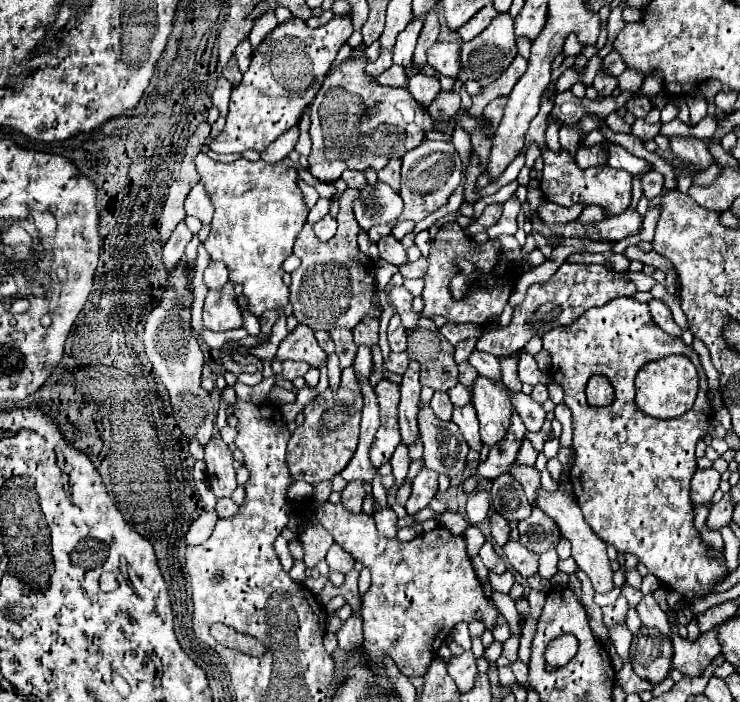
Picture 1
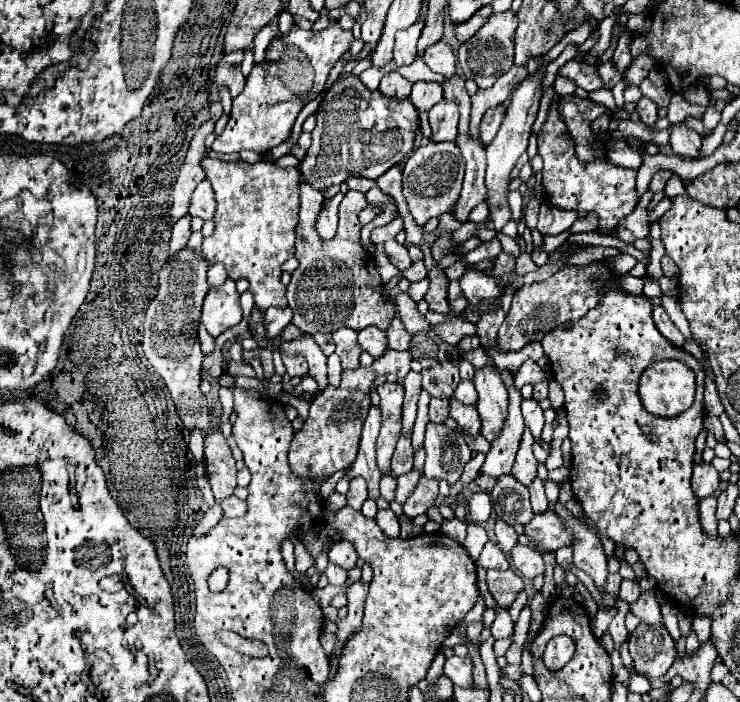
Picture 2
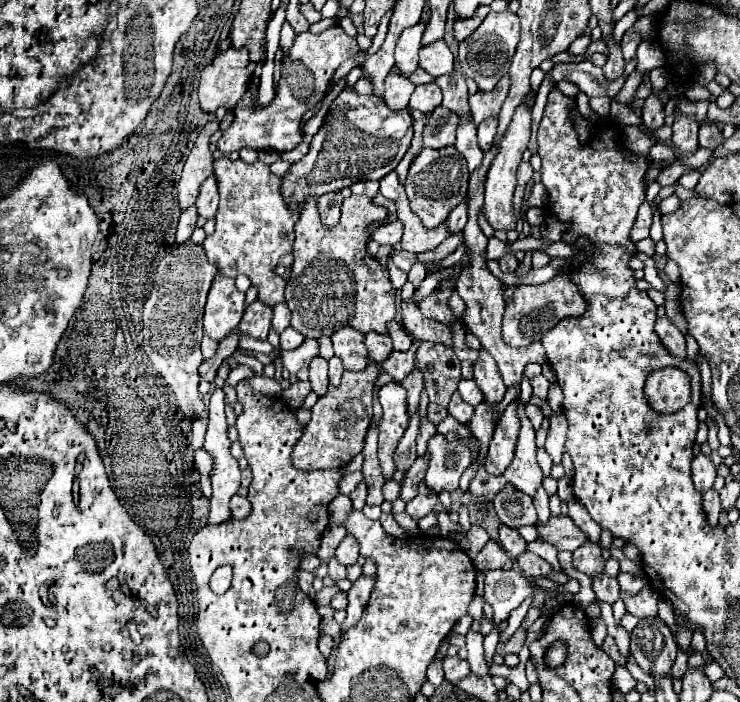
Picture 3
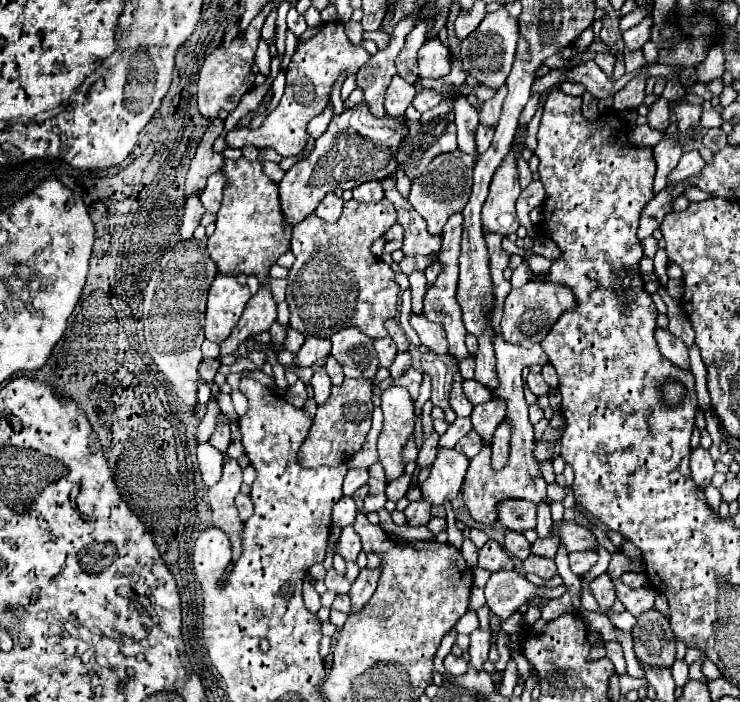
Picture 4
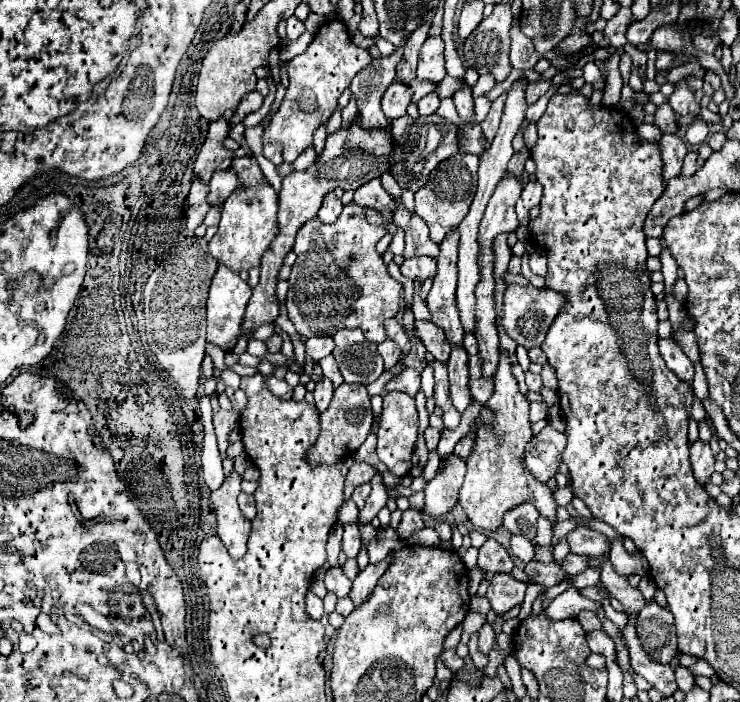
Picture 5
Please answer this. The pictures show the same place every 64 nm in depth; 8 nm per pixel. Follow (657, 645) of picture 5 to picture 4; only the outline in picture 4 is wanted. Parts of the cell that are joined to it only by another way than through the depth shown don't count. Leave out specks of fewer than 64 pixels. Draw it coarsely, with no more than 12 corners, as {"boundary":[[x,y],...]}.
{"boundary":[[658,610],[644,612],[632,628],[642,666],[670,668],[676,638]]}

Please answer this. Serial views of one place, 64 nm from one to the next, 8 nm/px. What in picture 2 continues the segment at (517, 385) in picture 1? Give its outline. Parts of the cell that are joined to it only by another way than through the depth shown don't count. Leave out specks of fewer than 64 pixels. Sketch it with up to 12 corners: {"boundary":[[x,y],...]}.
{"boundary":[[514,372],[500,374],[508,394],[508,418],[492,442],[480,472],[510,474],[524,418]]}

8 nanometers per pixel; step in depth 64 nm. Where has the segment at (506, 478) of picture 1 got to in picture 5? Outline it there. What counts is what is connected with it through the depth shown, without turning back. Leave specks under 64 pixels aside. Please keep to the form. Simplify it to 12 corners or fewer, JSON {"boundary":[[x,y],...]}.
{"boundary":[[520,504],[504,514],[510,534],[534,540],[536,508]]}

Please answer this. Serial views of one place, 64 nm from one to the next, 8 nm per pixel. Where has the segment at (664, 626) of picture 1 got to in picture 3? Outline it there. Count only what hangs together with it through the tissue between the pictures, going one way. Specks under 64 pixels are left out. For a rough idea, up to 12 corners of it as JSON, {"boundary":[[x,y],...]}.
{"boundary":[[644,586],[636,596],[622,592],[626,610],[638,618],[656,618],[658,592]]}

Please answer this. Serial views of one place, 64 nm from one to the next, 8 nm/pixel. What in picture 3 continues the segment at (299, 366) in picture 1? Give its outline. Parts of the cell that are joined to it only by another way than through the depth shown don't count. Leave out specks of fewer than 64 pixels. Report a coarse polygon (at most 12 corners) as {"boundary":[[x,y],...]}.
{"boundary":[[316,340],[282,350],[284,368],[296,374],[318,354]]}

